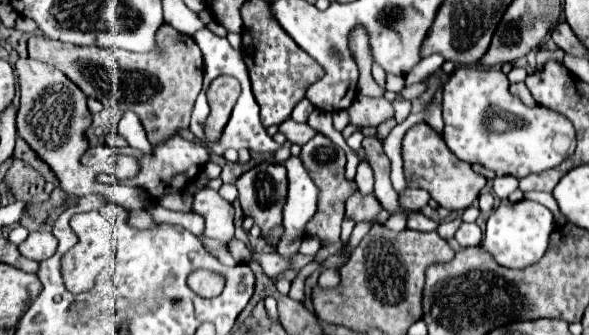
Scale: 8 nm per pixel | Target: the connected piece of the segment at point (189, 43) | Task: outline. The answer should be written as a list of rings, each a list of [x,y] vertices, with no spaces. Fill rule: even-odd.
[[[163,24],[157,32],[157,44],[165,50],[163,56],[75,46],[45,36],[31,36],[29,56],[55,66],[87,96],[97,98],[105,106],[117,106],[121,112],[133,110],[141,118],[151,146],[159,146],[177,136],[179,130],[189,128],[189,116],[203,84],[203,56],[191,36],[183,36],[169,24]]]

